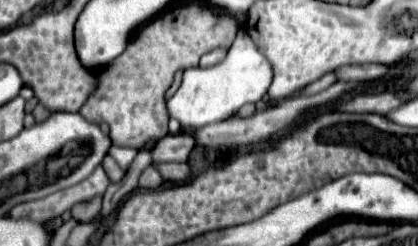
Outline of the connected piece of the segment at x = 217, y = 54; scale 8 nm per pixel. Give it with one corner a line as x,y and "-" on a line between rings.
213,49
211,53
205,53
203,57
201,57
201,67
211,67
211,65
217,65
219,61
223,61
223,57
225,57
225,53
227,53
227,49

